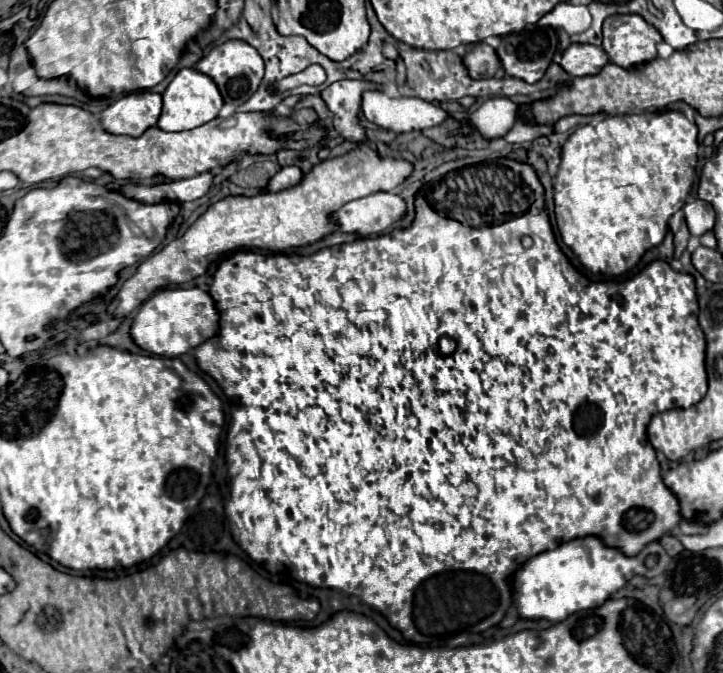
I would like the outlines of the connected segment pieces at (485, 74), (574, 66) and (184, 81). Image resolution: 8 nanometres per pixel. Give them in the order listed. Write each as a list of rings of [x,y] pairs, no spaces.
[[[479,42],[471,48],[471,52],[467,52],[463,56],[465,66],[469,68],[469,74],[473,78],[489,78],[495,76],[501,68],[501,60],[497,60],[497,52],[495,48],[491,48],[485,42]]]
[[[571,44],[561,58],[561,68],[571,76],[599,74],[599,70],[609,62],[603,48],[593,44]]]
[[[181,68],[173,76],[173,80],[169,82],[169,86],[161,94],[161,98],[163,98],[163,108],[161,108],[157,126],[165,132],[181,132],[181,130],[197,128],[197,126],[213,120],[217,116],[219,108],[223,106],[221,94],[217,92],[217,86],[213,84],[213,80],[209,80],[209,76],[205,76],[193,68]]]

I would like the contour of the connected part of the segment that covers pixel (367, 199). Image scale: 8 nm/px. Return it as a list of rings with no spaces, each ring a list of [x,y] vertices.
[[[375,192],[341,206],[337,212],[333,212],[331,222],[341,232],[371,236],[383,232],[403,216],[405,202],[399,194]]]

